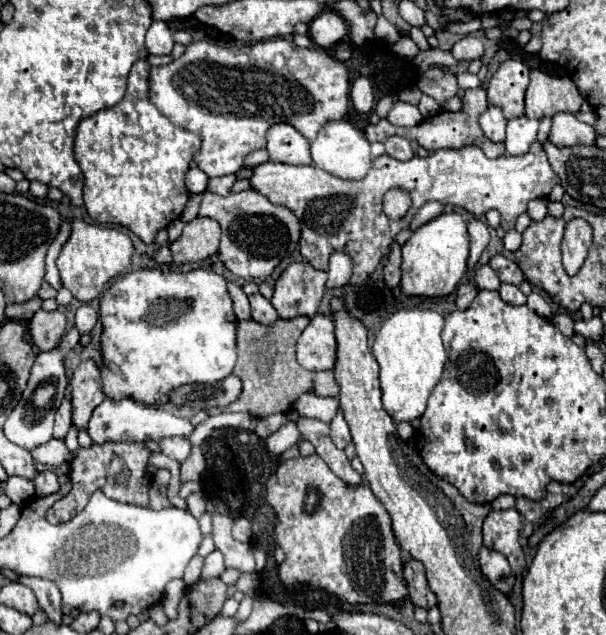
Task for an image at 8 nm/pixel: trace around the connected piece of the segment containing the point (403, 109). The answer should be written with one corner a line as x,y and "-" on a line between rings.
396,102
394,108
388,112
388,120
396,126
414,126
422,120
422,114
416,106
406,102

